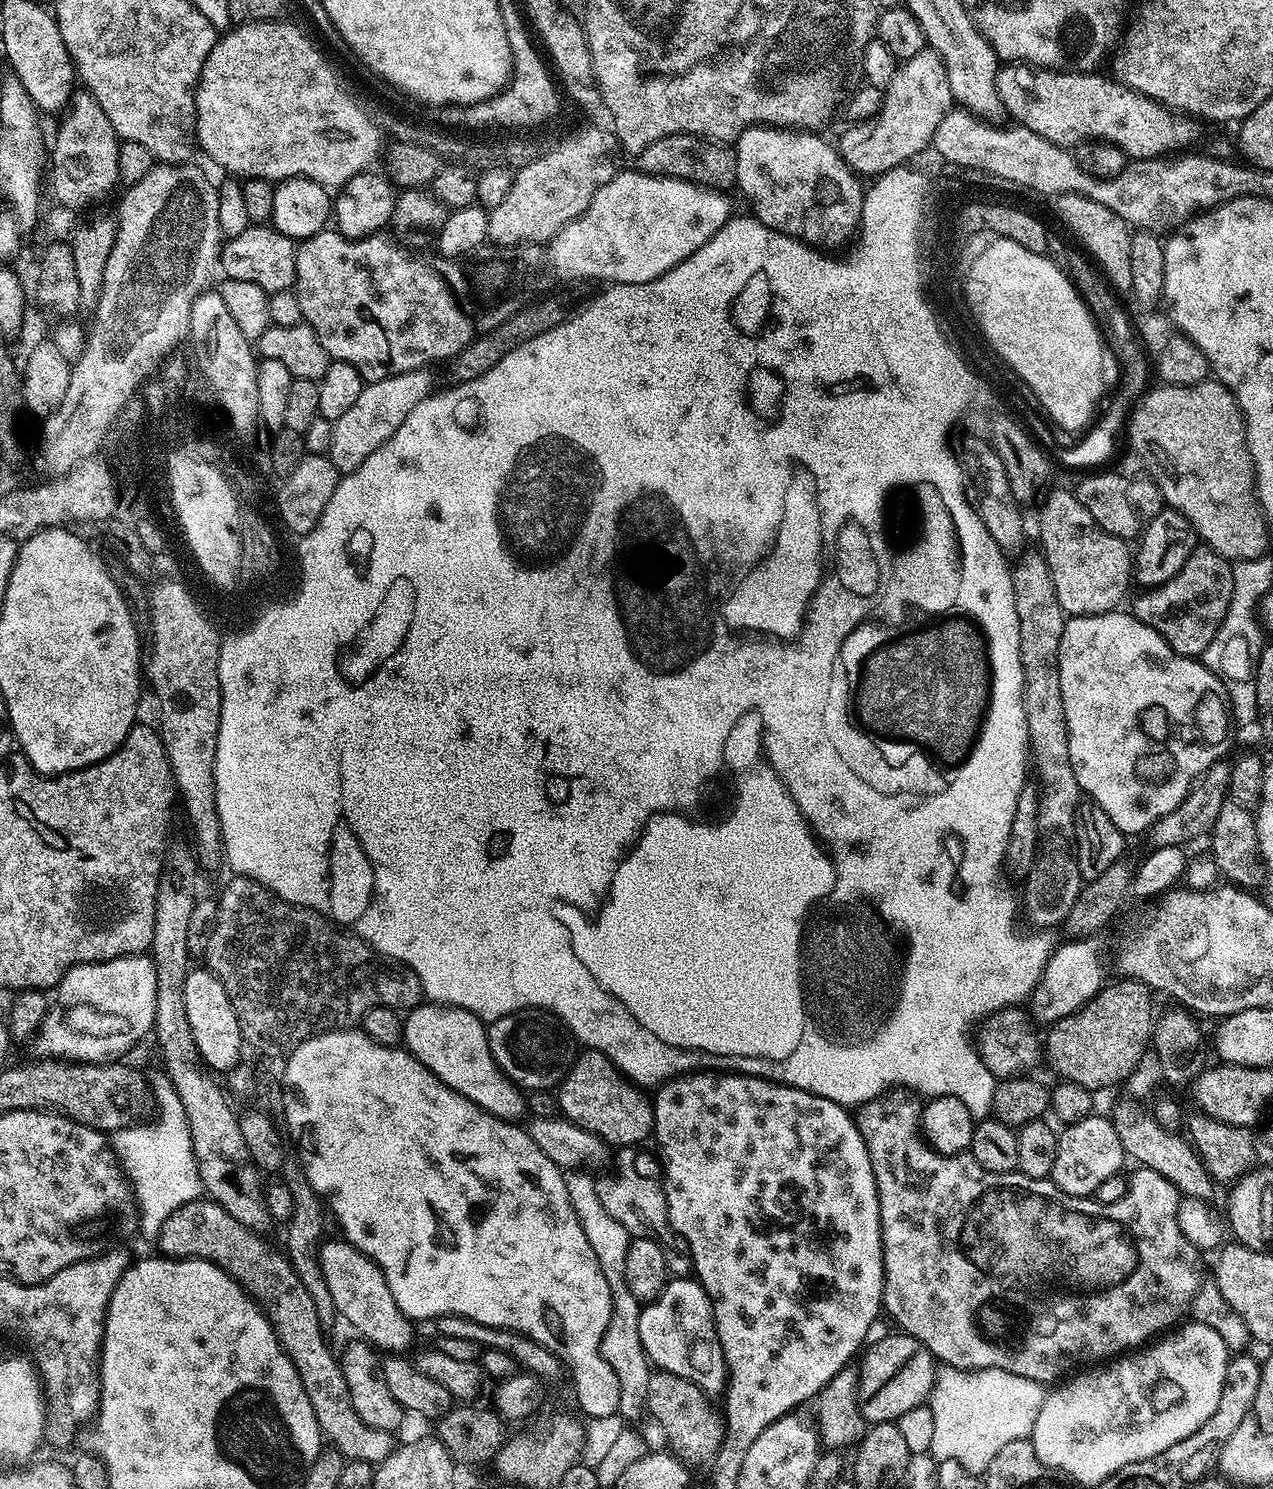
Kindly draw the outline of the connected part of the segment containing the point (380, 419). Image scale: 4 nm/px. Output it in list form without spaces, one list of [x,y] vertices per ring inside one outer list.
[[[427,367],[416,368],[367,383],[346,413],[333,421],[328,457],[341,475],[356,470],[378,446],[393,436],[394,431],[409,417],[410,411],[418,406],[418,402],[432,395],[434,385],[428,371]]]

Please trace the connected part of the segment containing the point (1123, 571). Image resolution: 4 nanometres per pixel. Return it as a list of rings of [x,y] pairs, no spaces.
[[[1075,491],[1047,493],[1043,501],[1044,509],[1040,512],[1040,540],[1044,543],[1042,555],[1048,561],[1048,569],[1054,578],[1054,588],[1060,588],[1058,602],[1064,607],[1069,617],[1100,616],[1103,612],[1113,611],[1128,588],[1128,580],[1134,576],[1134,556],[1129,545],[1114,534],[1102,530],[1090,518],[1090,510],[1078,502]]]

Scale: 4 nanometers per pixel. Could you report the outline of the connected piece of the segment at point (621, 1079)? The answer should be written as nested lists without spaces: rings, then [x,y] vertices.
[[[596,1048],[581,1051],[566,1078],[558,1085],[558,1108],[563,1119],[574,1122],[582,1130],[599,1136],[605,1144],[640,1144],[651,1137],[656,1123],[654,1104],[643,1096],[604,1052]]]

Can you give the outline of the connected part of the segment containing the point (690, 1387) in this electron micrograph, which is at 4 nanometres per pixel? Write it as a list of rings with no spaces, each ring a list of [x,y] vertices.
[[[656,1370],[650,1378],[650,1386],[646,1386],[646,1398],[648,1399],[647,1415],[649,1417],[652,1415],[660,1423],[669,1446],[673,1448],[671,1451],[681,1461],[689,1465],[696,1464],[699,1460],[711,1461],[724,1440],[726,1424],[717,1405],[715,1408],[708,1401],[711,1400],[709,1393],[702,1391],[697,1384],[678,1374]]]

